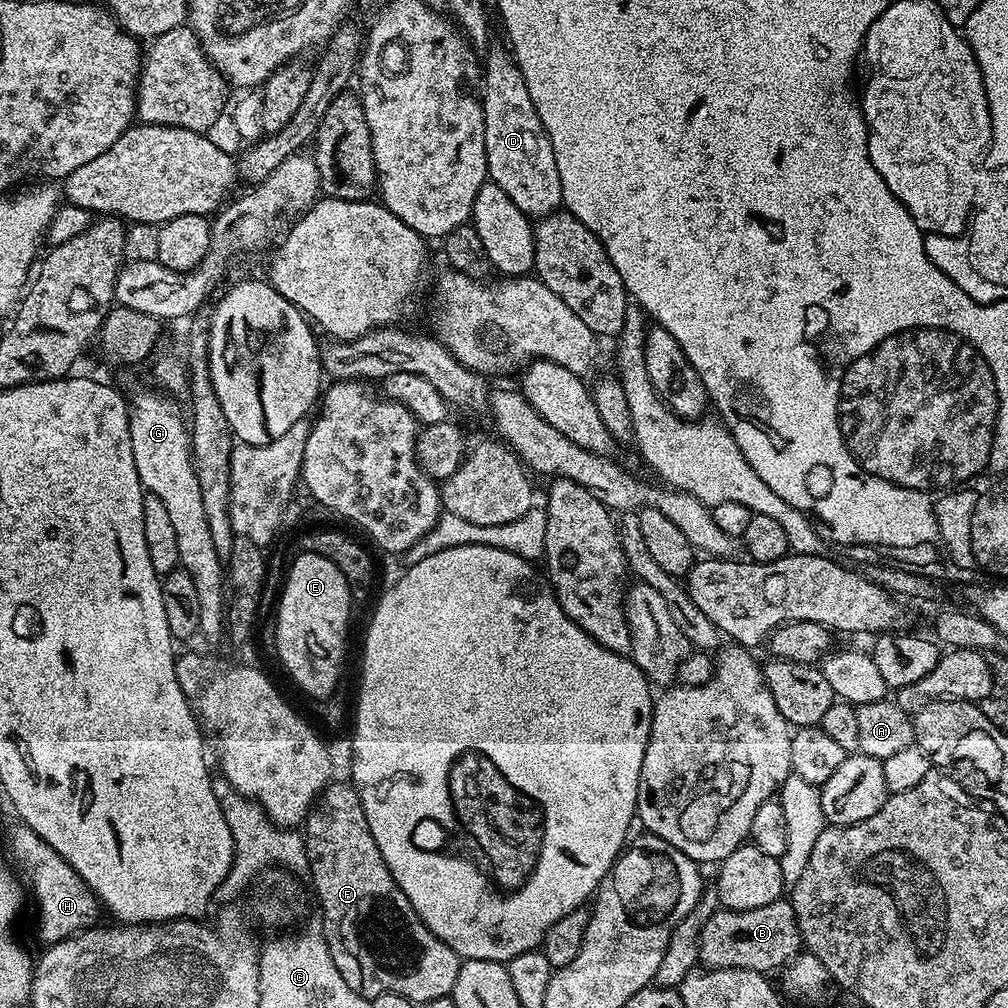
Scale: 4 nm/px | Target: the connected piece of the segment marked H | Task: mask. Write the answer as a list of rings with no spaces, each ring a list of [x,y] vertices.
[[[22,822],[15,823],[8,828],[8,852],[12,855],[11,863],[15,871],[25,872],[32,883],[32,892],[36,895],[36,908],[40,911],[40,936],[44,939],[43,943],[57,944],[59,940],[65,940],[68,936],[75,936],[77,932],[93,927],[97,923],[96,915],[102,912],[102,905],[96,895],[88,889],[86,882],[82,882],[82,878],[74,870],[74,866],[70,866],[70,862],[63,860],[45,840],[38,838],[34,830],[30,830]]]

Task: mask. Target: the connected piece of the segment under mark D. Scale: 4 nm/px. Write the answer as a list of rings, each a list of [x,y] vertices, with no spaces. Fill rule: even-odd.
[[[489,43],[482,58],[483,136],[489,181],[506,191],[506,196],[525,215],[532,218],[547,216],[557,211],[561,198],[561,179],[554,159],[548,132],[538,118],[537,110],[526,89],[521,70],[513,60],[511,51],[503,44]]]

